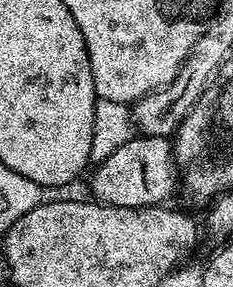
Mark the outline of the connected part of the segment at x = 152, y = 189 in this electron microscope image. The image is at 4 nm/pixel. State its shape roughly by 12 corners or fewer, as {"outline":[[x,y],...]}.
{"outline":[[136,135],[94,166],[94,200],[163,205],[173,145]]}

